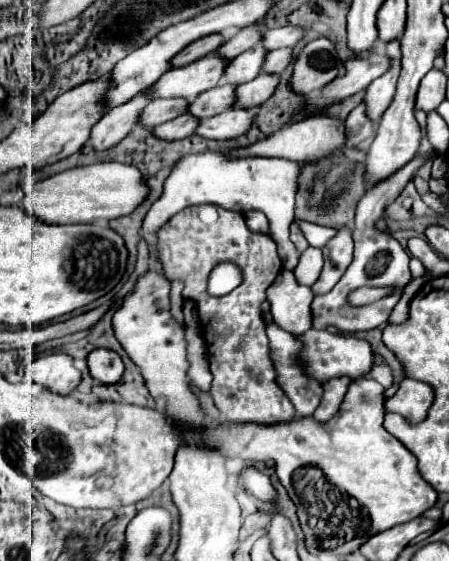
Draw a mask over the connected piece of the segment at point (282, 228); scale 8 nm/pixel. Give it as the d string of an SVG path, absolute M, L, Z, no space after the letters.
M223 151L211 153L191 153L183 155L171 169L169 177L163 183L161 197L151 205L143 221L143 237L149 247L155 243L155 233L167 223L169 217L179 213L189 205L213 203L229 211L261 211L269 219L269 235L279 247L279 255L285 269L295 269L299 263L301 251L289 241L289 225L293 223L293 207L297 193L299 163L289 159L271 159L271 157L229 157Z

